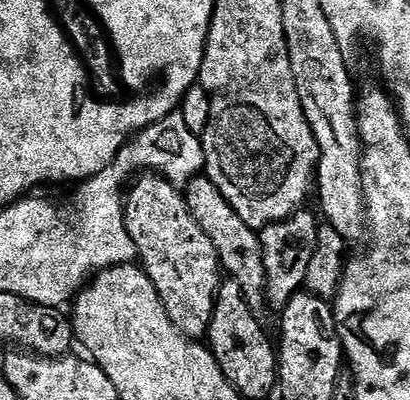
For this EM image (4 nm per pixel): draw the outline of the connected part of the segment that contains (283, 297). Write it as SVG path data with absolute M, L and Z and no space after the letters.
M300 209L288 219L282 219L279 223L274 223L259 231L267 274L265 294L272 308L283 308L292 297L304 290L309 273L309 261L313 261L313 249L317 249L317 233L321 226L316 212L307 210Z

